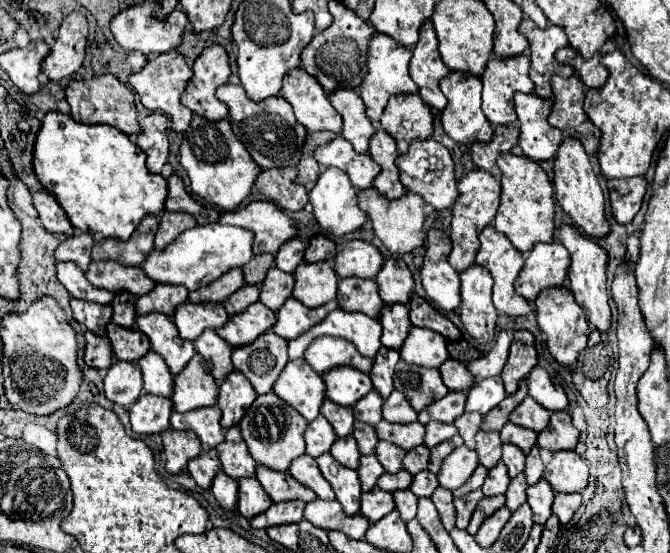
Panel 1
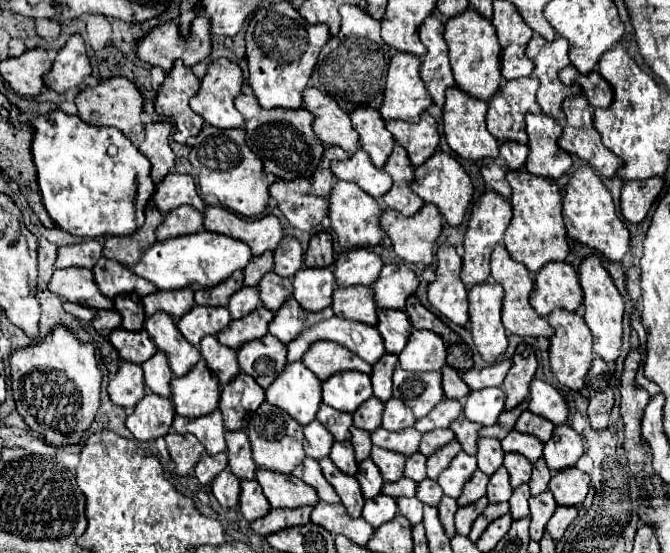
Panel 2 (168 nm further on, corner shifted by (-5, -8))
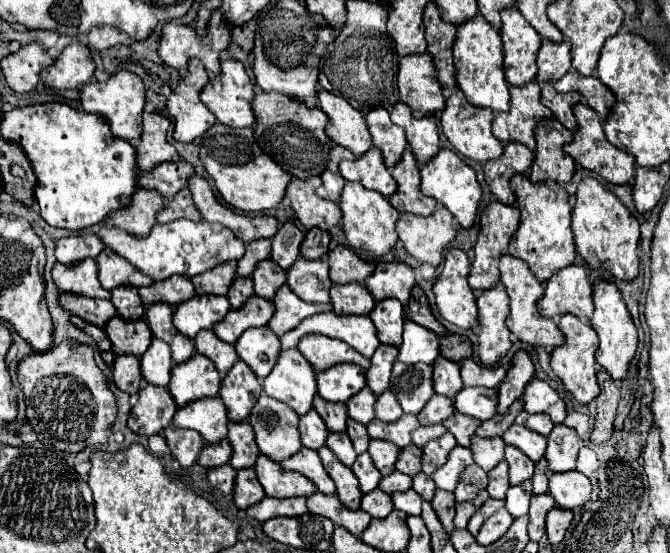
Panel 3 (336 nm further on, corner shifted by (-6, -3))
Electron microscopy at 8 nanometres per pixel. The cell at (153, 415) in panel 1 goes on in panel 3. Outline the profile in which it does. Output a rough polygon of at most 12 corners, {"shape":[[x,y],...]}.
{"shape":[[146,385],[128,427],[164,431],[178,409],[168,389]]}

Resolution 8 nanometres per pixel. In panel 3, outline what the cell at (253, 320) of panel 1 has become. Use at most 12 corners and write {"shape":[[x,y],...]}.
{"shape":[[252,295],[214,333],[234,345],[246,329],[268,325],[274,305]]}

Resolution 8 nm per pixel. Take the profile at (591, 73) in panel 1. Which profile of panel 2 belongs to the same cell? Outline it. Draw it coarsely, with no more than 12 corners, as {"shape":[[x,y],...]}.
{"shape":[[599,72],[579,74],[577,84],[595,108],[607,108],[613,88]]}

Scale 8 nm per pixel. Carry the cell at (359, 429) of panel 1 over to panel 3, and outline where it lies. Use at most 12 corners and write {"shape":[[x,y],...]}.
{"shape":[[348,419],[346,433],[356,453],[368,449],[370,437],[362,423]]}

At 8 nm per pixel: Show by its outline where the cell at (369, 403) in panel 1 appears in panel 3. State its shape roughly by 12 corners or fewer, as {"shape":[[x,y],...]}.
{"shape":[[364,387],[348,399],[348,417],[360,423],[374,419],[374,393]]}

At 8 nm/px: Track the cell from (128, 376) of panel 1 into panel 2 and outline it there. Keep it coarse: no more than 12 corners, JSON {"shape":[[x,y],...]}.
{"shape":[[123,364],[107,386],[121,408],[135,408],[145,396],[143,370]]}

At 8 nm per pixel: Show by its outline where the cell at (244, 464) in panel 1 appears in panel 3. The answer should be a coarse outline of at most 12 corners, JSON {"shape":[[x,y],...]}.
{"shape":[[248,421],[228,423],[234,469],[254,467],[260,455]]}

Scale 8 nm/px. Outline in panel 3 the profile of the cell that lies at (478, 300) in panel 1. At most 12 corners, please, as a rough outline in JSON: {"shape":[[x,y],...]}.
{"shape":[[504,285],[478,293],[478,355],[496,365],[512,347]]}

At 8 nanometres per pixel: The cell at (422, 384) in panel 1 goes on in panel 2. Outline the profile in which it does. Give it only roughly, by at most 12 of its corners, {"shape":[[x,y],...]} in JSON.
{"shape":[[441,372],[393,374],[393,396],[427,416],[443,398]]}

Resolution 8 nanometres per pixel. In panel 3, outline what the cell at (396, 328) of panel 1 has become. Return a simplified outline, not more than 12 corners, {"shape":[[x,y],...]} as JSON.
{"shape":[[384,299],[372,309],[378,339],[400,347],[404,307]]}

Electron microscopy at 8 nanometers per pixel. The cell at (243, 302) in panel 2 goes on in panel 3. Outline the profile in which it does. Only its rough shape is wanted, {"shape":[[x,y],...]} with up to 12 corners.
{"shape":[[236,277],[228,289],[232,309],[238,309],[252,295],[254,283]]}

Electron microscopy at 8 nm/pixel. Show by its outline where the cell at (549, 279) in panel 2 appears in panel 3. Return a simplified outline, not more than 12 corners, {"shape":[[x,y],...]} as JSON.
{"shape":[[570,265],[546,283],[540,315],[588,321],[594,303],[586,269]]}

